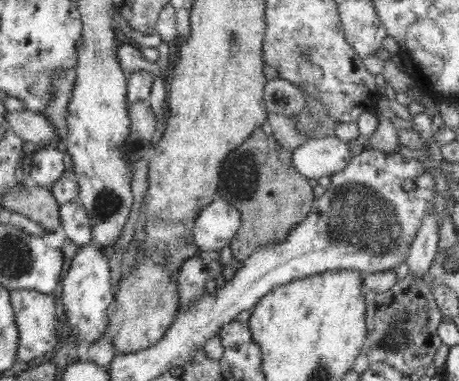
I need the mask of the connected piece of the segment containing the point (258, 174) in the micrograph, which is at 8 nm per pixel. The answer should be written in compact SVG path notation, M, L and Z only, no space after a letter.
M254 131L254 135L250 135L250 139L246 139L236 151L232 151L232 155L228 155L222 165L220 177L218 181L218 196L234 205L240 210L241 227L232 243L230 249L234 259L244 264L256 250L265 246L272 246L283 243L289 233L298 226L298 223L310 213L313 201L312 185L306 175L298 173L292 163L292 150L284 149L276 140L273 134L266 134L262 131Z

